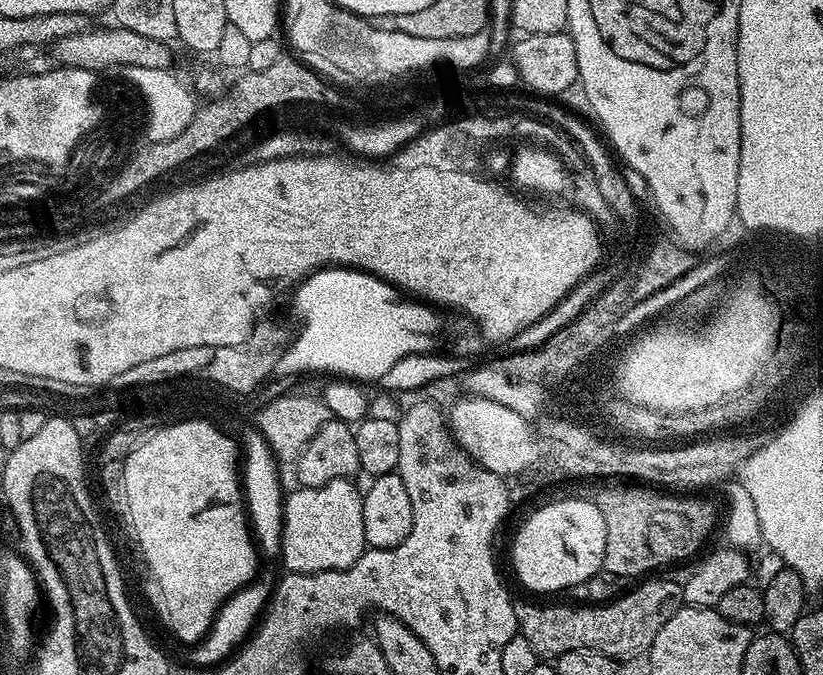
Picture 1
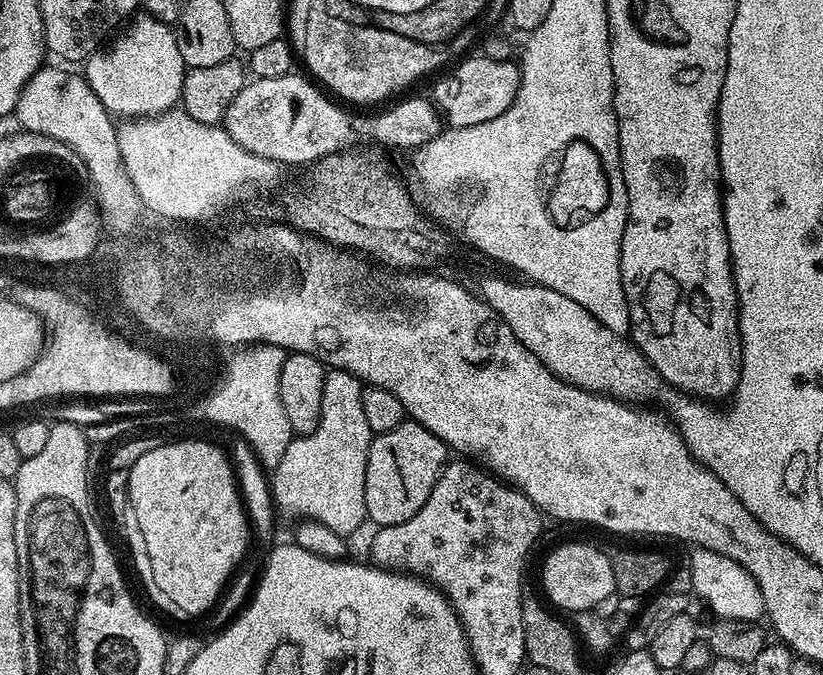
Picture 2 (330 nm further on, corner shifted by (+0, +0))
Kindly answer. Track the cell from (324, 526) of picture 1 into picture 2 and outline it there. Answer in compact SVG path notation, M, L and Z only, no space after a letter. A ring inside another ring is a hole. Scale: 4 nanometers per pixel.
M337 368L325 371L322 386L322 410L318 426L310 434L296 436L286 446L282 462L270 472L270 487L275 507L288 516L300 516L301 521L313 520L330 526L339 536L351 537L351 532L366 524L366 458L372 445L374 433L366 422L366 413L362 411L362 394L365 385L354 374Z

